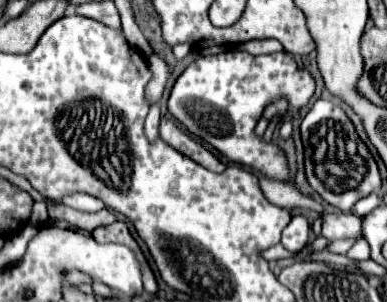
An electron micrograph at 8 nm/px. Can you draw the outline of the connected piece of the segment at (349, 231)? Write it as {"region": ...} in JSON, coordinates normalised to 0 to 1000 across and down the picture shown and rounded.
{"region":[[[855,705],[835,719],[835,765],[850,798],[933,791],[933,725],[917,705]]]}

